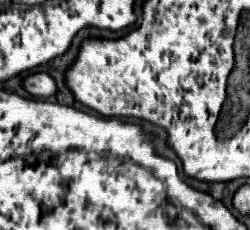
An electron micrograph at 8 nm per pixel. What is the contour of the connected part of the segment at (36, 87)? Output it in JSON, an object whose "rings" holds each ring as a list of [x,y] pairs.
{"rings":[[[34,73],[34,75],[26,77],[24,89],[34,97],[44,97],[44,99],[56,95],[56,91],[58,91],[54,77],[48,75],[48,73]]]}

